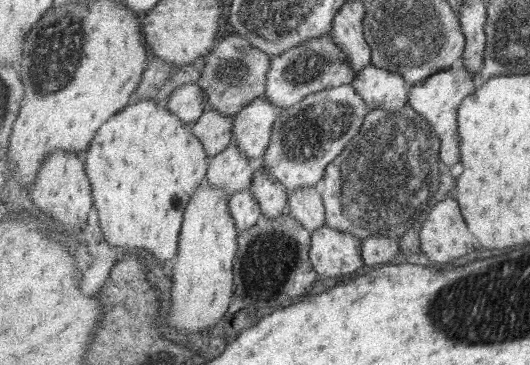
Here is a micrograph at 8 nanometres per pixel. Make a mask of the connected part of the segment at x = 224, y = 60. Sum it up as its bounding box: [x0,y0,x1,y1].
[198,37,273,117]

